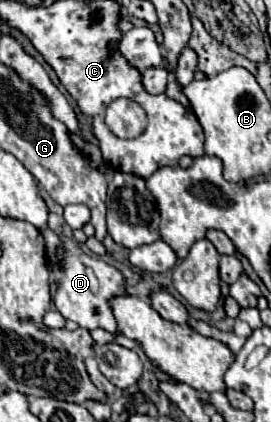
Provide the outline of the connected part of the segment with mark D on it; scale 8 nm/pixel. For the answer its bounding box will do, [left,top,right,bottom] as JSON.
[52,237,128,333]

